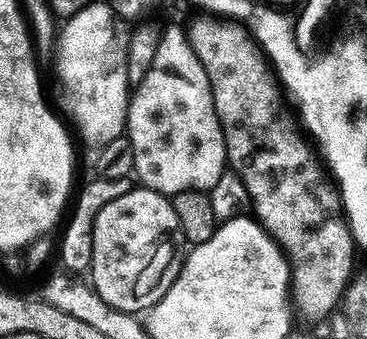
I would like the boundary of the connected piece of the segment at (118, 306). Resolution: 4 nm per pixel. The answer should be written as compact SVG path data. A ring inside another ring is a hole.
M133 188L118 200L110 200L94 220L92 229L91 289L106 305L124 313L139 315L152 309L157 295L136 294L143 282L156 278L172 262L176 245L181 245L182 235L178 216L174 216L171 201L165 195Z

